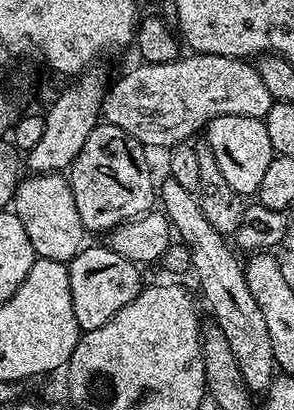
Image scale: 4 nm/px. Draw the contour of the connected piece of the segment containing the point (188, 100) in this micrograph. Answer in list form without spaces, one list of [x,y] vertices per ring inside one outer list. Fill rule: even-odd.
[[[186,54],[172,62],[163,64],[139,63],[127,76],[111,83],[106,90],[102,103],[101,119],[112,126],[120,126],[132,138],[136,138],[147,149],[163,148],[169,150],[175,144],[189,141],[195,134],[201,133],[212,118],[228,114],[240,114],[244,118],[261,120],[275,104],[272,94],[264,87],[257,67],[249,59],[220,54]]]

